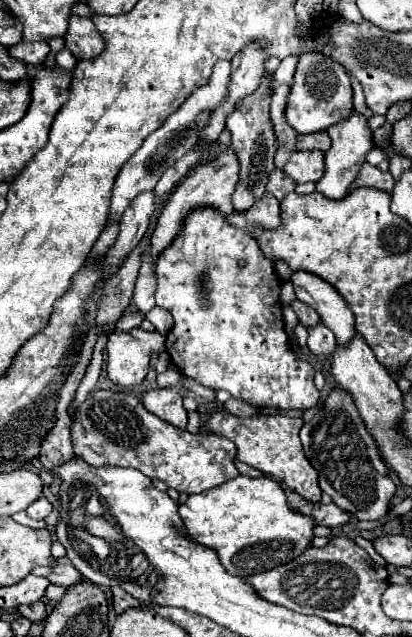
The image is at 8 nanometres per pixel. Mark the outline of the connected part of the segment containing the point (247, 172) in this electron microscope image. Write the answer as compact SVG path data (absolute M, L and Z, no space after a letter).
M266 77L258 91L250 95L246 101L238 103L238 107L228 115L226 129L232 135L232 147L238 153L240 159L240 181L236 185L236 191L232 193L232 205L236 213L248 211L258 199L264 195L264 185L268 173L274 169L274 155L276 155L276 137L270 121L270 79Z

